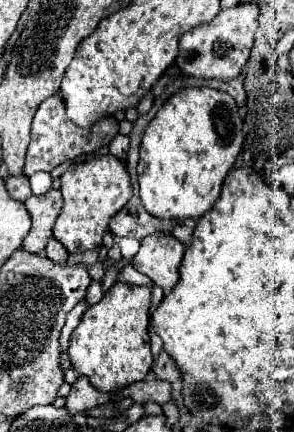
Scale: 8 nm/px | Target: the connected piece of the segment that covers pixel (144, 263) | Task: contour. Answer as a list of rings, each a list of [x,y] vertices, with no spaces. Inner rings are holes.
[[[151,235],[141,241],[141,249],[131,265],[163,291],[171,291],[179,281],[183,253],[185,247],[173,235]]]

